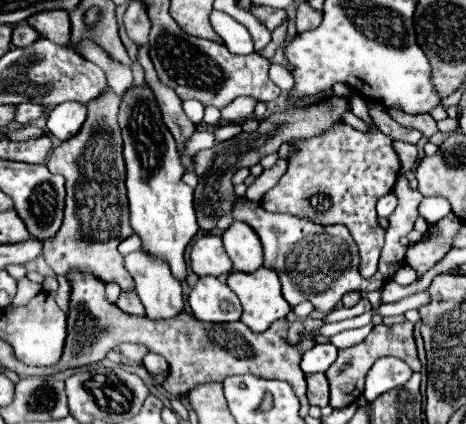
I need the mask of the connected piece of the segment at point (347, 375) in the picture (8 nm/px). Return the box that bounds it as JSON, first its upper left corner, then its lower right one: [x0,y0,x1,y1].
[327,322,421,408]

